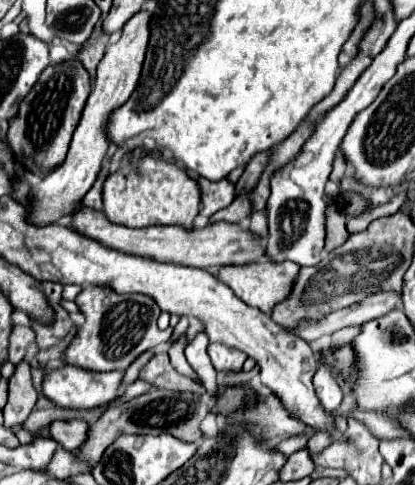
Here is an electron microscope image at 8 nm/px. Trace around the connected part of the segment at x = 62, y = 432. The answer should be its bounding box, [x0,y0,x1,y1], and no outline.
[48,420,88,450]

